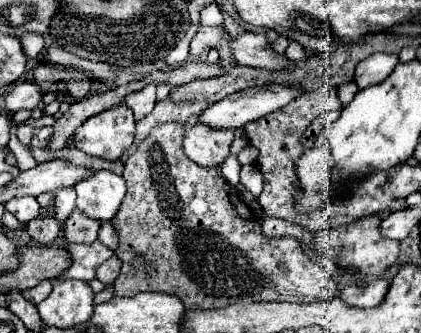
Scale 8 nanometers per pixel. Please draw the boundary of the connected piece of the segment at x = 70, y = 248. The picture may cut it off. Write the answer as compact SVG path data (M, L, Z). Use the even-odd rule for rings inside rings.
M58 236L56 244L60 248L64 248L70 256L70 266L56 280L74 280L76 278L76 280L90 282L96 278L96 268L114 254L108 246L104 246L98 240L94 244L68 244L64 236Z

